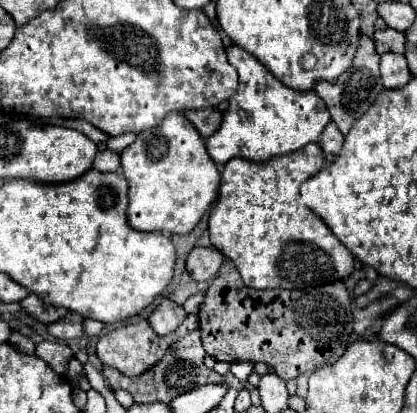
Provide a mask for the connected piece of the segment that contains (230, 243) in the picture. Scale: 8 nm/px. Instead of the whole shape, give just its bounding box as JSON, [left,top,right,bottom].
[209,144,353,290]

